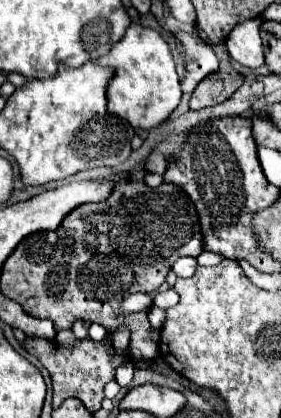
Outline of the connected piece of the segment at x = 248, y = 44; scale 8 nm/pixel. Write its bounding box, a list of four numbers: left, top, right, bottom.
[226,18,264,68]

